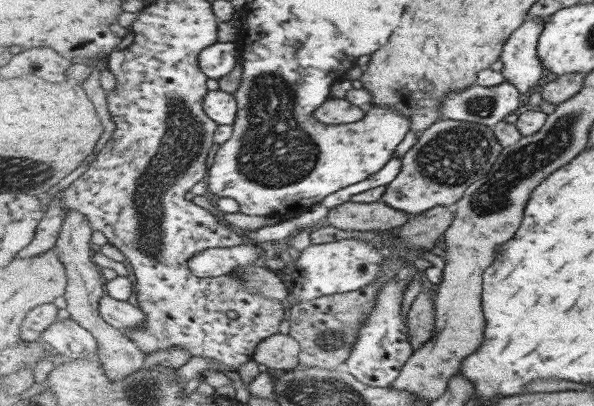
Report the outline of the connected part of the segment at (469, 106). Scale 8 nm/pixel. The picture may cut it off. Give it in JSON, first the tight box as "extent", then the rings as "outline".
{"extent":[442,82,519,126],"outline":[[[504,82],[495,86],[472,84],[464,90],[454,90],[442,102],[442,120],[472,121],[495,126],[518,109],[519,89]]]}

